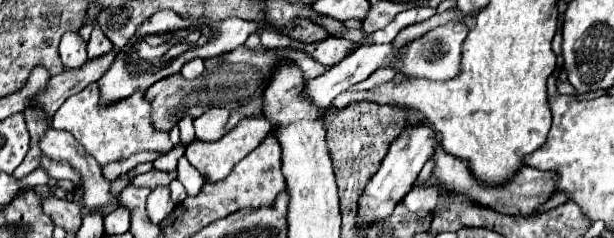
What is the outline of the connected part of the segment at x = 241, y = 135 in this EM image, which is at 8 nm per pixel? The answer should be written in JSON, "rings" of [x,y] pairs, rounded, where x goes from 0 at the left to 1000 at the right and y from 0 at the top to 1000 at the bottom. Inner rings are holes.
{"rings":[[[430,492],[394,500],[394,508],[384,525],[384,542],[375,550],[371,567],[365,567],[358,592],[352,592],[352,601],[332,601],[332,592],[322,592],[322,601],[319,601],[319,592],[316,592],[316,601],[306,609],[306,626],[303,626],[300,651],[303,651],[303,668],[306,668],[342,769],[352,769],[352,761],[371,744],[375,718],[378,718],[378,702],[381,702],[388,676],[394,676],[407,634],[414,634],[414,618],[423,609],[433,567],[443,567],[446,542],[450,542],[450,517],[443,517],[443,508],[430,500]]]}

